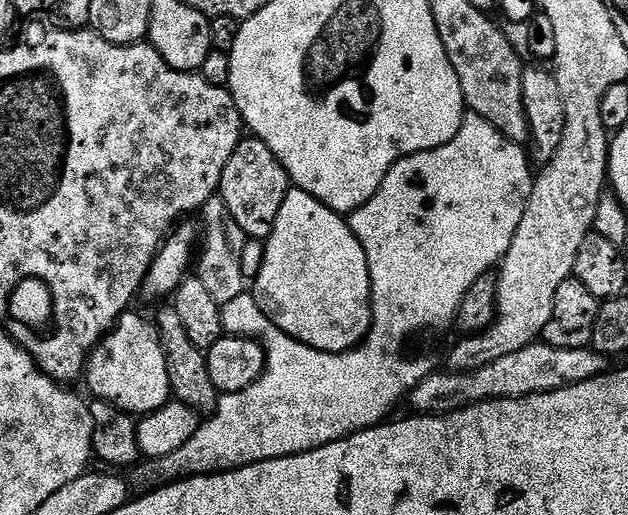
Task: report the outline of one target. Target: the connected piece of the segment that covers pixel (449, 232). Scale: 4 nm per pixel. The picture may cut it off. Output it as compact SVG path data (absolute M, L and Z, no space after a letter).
M476 115L466 116L455 135L455 139L443 143L443 147L416 153L410 157L404 157L399 163L395 163L391 167L391 171L387 171L387 175L383 179L383 183L376 195L367 203L363 203L363 207L359 207L353 213L348 214L347 220L351 231L355 235L355 239L359 239L359 243L367 255L367 267L371 275L371 291L373 292L373 327L369 330L369 334L365 337L364 341L360 345L355 346L354 349L349 349L345 353L315 351L315 347L304 345L302 341L297 341L291 335L279 331L279 327L271 324L266 324L263 333L257 334L256 329L257 321L259 322L259 314L255 302L251 299L240 299L223 306L224 332L231 337L255 338L263 347L263 351L265 352L265 370L263 371L263 375L255 384L247 387L242 393L226 393L218 396L217 410L208 419L202 420L198 424L195 435L186 445L179 447L179 451L175 451L167 457L162 457L160 460L146 460L140 466L140 469L142 468L142 479L153 481L156 477L162 477L160 479L162 482L172 483L186 477L203 477L207 473L224 473L227 469L242 469L244 465L254 465L260 461L290 457L299 453L310 453L312 449L318 449L327 443L342 441L343 438L350 437L352 433L358 433L364 429L370 429L373 425L382 424L390 416L388 413L400 401L404 402L409 394L413 392L413 388L424 377L434 372L435 369L435 365L432 365L425 357L408 357L405 354L405 344L416 333L429 333L432 329L445 329L448 325L452 326L459 307L467 295L467 291L471 291L471 287L475 287L475 283L480 277L484 277L490 272L488 269L496 270L501 264L501 259L507 255L507 251L511 247L511 239L515 235L515 231L519 231L519 223L523 223L523 211L527 211L527 199L531 199L531 191L533 190L533 182L535 180L535 173L531 168L530 158L527 156L526 150L524 153L521 149L524 148L518 142L509 141L499 131L495 131L495 127L491 127L491 123L487 123L487 119Z

